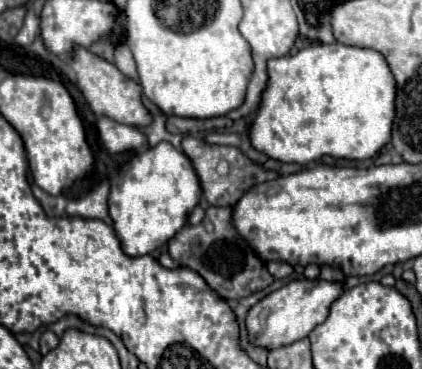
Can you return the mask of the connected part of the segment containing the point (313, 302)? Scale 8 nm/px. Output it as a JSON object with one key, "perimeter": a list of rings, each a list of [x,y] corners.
{"perimeter":[[[300,279],[284,285],[282,289],[266,295],[260,303],[250,307],[246,315],[248,341],[256,347],[264,347],[270,351],[270,347],[284,347],[286,343],[308,337],[308,333],[328,317],[330,305],[334,299],[340,297],[340,293],[342,283],[330,283],[322,279]]]}

